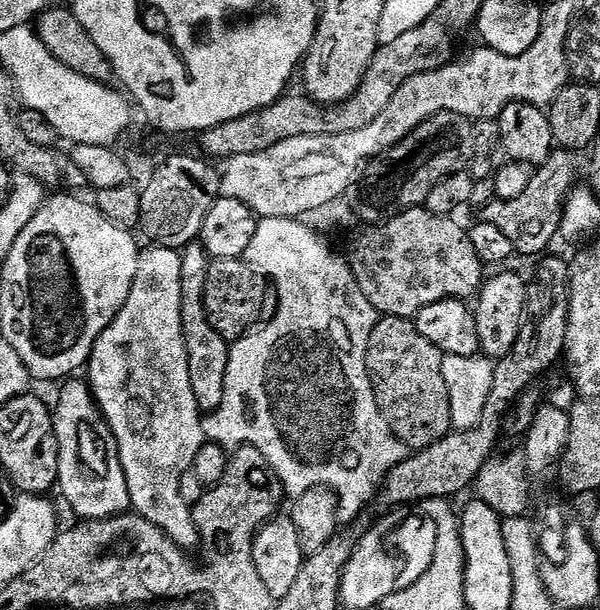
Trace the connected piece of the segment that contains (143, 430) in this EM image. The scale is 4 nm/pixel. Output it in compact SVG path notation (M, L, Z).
M151 245L146 249L143 249L138 255L138 267L136 268L136 276L134 277L132 292L128 296L128 300L122 305L122 311L111 320L110 327L96 340L94 351L90 353L90 360L88 363L90 378L88 377L88 385L93 393L94 401L97 402L99 410L102 411L102 416L106 420L106 425L110 427L110 434L114 438L114 445L118 447L118 459L124 468L124 476L126 477L128 492L130 493L131 507L135 510L140 506L146 506L146 514L154 514L154 510L158 510L158 502L154 502L154 498L158 498L158 494L162 494L162 490L174 490L174 478L180 480L183 474L191 469L193 462L196 460L196 454L204 443L204 437L202 433L203 415L199 411L196 396L193 395L192 382L189 380L188 356L185 338L182 335L182 255L179 251L169 250L163 246Z

